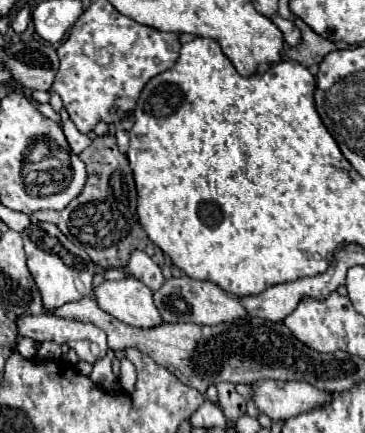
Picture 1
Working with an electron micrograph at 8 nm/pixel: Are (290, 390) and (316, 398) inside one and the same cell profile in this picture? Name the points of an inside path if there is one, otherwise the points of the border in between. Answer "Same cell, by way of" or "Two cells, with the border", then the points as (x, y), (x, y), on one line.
Same cell, by way of (303, 396)

